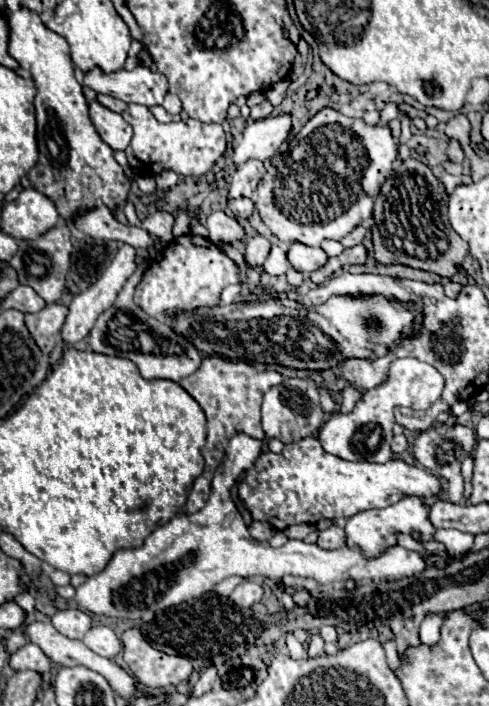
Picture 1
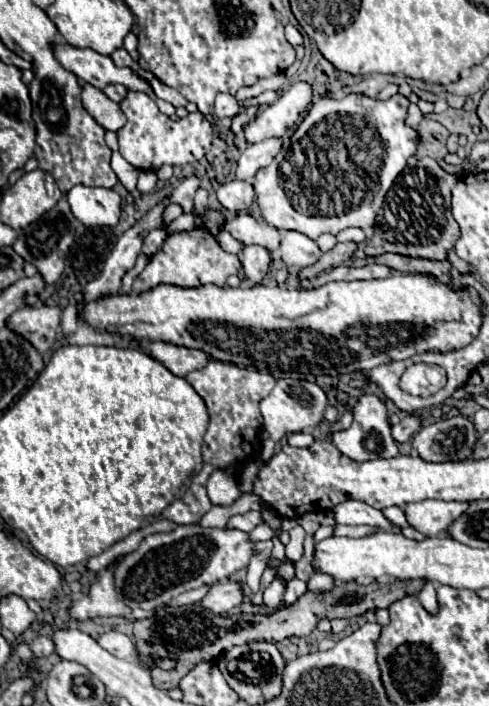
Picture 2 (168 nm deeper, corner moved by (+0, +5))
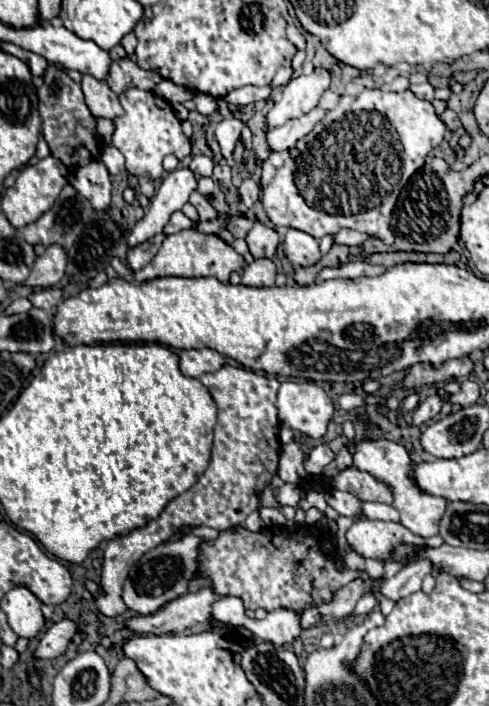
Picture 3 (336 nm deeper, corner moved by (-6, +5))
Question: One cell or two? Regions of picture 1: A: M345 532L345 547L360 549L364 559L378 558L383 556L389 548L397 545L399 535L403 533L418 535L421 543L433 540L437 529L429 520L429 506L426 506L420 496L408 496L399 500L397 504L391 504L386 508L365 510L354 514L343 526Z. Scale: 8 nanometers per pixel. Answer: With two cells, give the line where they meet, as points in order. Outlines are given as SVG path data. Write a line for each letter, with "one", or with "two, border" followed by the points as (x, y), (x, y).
A: one

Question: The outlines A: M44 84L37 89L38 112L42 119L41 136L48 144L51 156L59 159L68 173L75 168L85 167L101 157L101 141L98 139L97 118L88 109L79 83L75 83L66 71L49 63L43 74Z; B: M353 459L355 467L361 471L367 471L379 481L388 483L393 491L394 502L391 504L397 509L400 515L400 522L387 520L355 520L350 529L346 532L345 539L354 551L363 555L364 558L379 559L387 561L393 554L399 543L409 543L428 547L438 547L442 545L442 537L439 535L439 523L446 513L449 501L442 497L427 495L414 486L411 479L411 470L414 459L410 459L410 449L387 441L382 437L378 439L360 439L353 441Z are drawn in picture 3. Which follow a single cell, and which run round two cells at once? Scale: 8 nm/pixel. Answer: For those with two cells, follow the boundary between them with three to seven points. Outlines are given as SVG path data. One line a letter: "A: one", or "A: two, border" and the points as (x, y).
A: one
B: two, border (398, 522), (415, 534), (420, 534), (423, 537), (434, 534), (438, 535)

